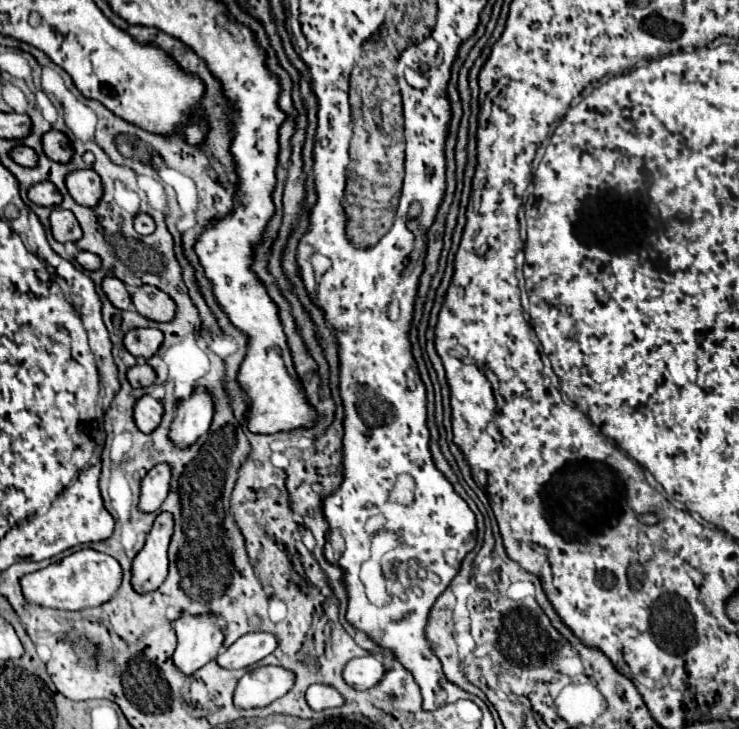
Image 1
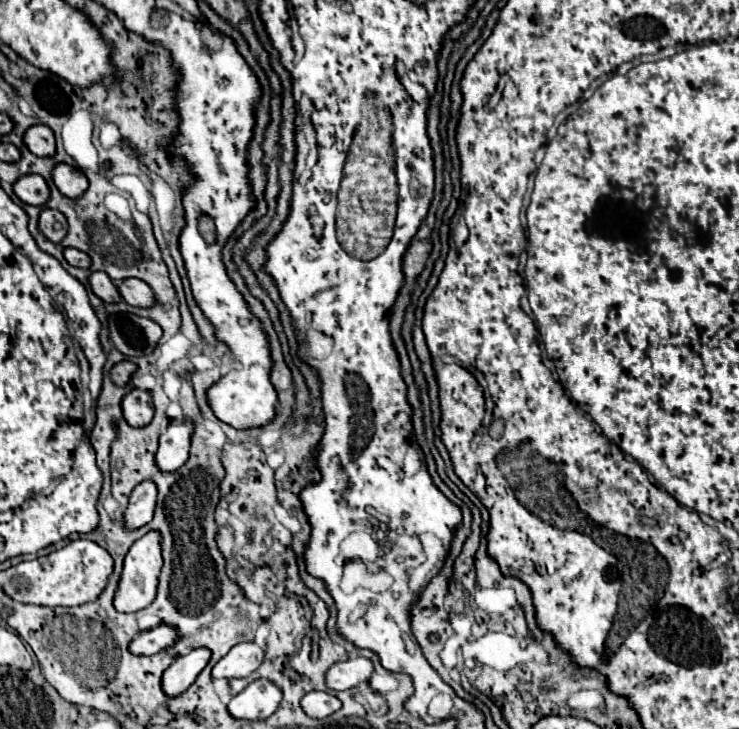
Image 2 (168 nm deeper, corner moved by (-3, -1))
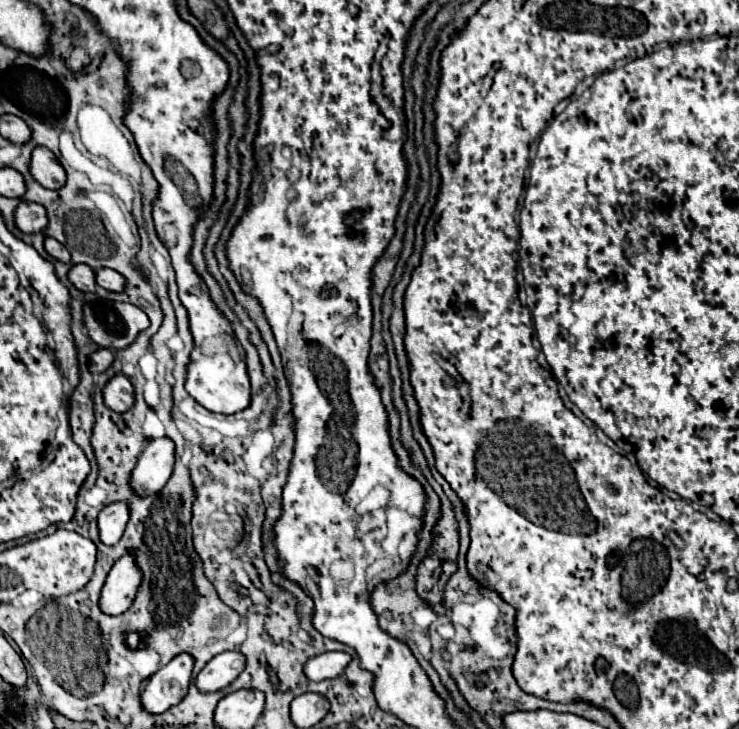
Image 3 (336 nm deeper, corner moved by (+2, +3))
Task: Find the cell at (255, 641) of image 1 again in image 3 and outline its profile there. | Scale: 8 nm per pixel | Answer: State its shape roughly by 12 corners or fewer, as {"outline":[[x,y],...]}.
{"outline":[[239,649],[215,655],[197,675],[201,691],[219,691],[245,669]]}

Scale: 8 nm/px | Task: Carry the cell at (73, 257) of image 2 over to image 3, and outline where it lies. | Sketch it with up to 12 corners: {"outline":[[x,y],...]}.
{"outline":[[47,237],[45,249],[57,261],[69,263],[69,251]]}

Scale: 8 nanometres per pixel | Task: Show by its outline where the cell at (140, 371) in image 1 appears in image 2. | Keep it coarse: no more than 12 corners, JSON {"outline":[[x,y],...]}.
{"outline":[[132,361],[116,363],[110,377],[116,385],[124,387],[130,381],[136,365]]}

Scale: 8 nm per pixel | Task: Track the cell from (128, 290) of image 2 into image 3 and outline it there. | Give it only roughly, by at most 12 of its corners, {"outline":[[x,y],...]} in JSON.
{"outline":[[99,269],[97,285],[121,293],[125,277],[113,269]]}

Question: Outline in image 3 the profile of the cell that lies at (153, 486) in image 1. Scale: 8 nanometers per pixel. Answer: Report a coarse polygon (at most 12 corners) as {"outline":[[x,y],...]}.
{"outline":[[111,503],[99,513],[101,541],[115,545],[125,533],[129,505]]}

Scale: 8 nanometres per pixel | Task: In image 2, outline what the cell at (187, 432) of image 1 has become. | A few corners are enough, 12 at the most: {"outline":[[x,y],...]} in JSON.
{"outline":[[192,423],[160,435],[156,467],[178,471],[190,451]]}

